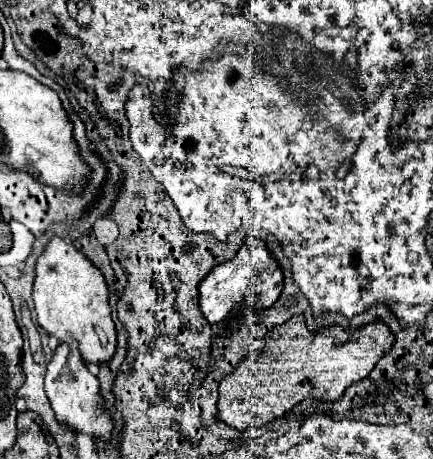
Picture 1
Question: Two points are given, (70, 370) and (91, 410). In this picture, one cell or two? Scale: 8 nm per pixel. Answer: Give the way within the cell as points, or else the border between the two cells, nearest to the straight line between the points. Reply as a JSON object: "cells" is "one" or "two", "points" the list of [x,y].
{"cells":"one","points":[[72,393]]}

